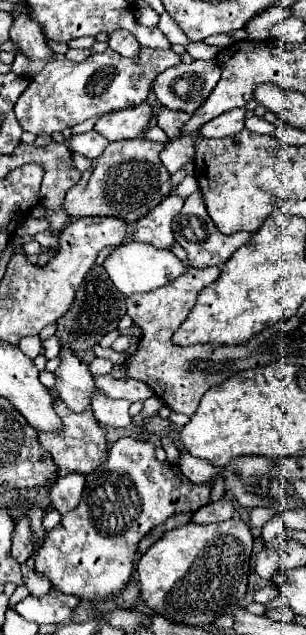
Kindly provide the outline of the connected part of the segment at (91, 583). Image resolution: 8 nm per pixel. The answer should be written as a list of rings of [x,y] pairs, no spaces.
[[[119,438],[111,448],[107,462],[99,470],[87,476],[85,492],[79,506],[73,512],[63,514],[63,520],[57,528],[47,532],[47,538],[41,550],[35,554],[35,572],[51,582],[53,590],[73,594],[83,602],[101,602],[117,598],[129,584],[133,572],[133,560],[137,554],[139,540],[147,532],[163,524],[171,514],[177,512],[197,512],[209,502],[211,488],[207,484],[193,484],[181,476],[177,464],[159,462],[155,458],[153,442],[139,442],[135,438]]]

